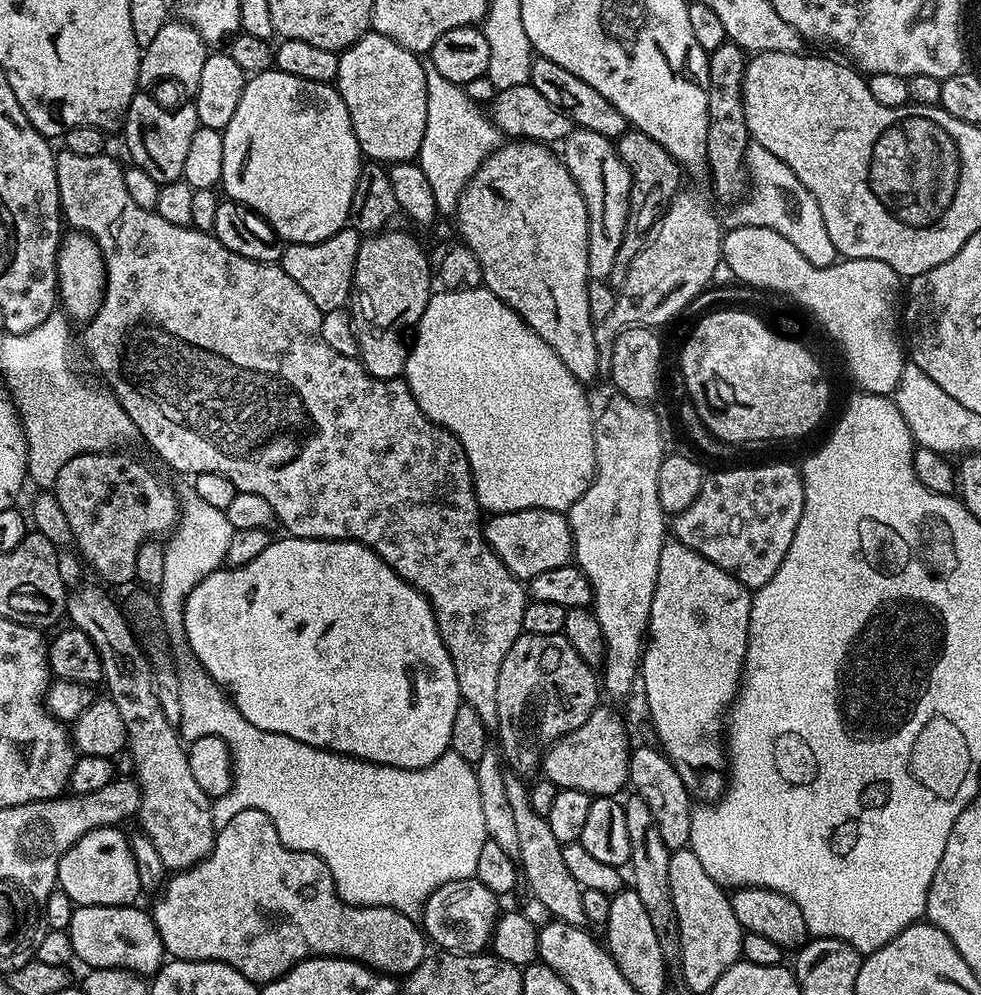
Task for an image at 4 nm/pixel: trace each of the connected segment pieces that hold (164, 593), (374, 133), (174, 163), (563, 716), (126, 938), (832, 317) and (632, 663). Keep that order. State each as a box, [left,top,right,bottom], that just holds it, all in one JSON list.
[[158,486,489,917],[334,30,426,166],[122,91,200,185],[496,634,598,774],[66,906,166,978],[722,226,906,397],[566,394,666,696]]

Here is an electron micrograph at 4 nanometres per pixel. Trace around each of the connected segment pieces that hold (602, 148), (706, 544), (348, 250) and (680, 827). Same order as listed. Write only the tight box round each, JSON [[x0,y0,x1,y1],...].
[[562,127,634,281],[670,464,804,590],[278,226,362,313],[628,747,694,852]]

